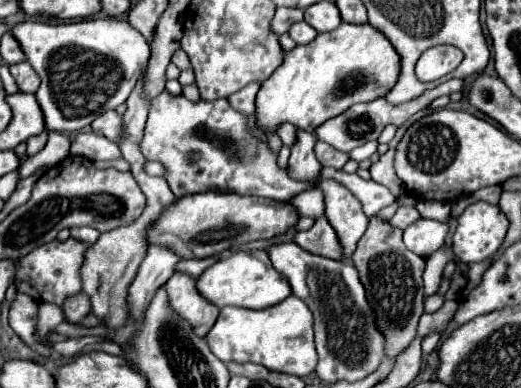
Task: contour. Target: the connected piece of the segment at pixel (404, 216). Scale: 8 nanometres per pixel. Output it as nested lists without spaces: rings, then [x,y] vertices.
[[[399,207],[397,213],[391,217],[391,225],[397,227],[397,229],[407,229],[413,221],[419,219],[419,213],[415,207]]]

